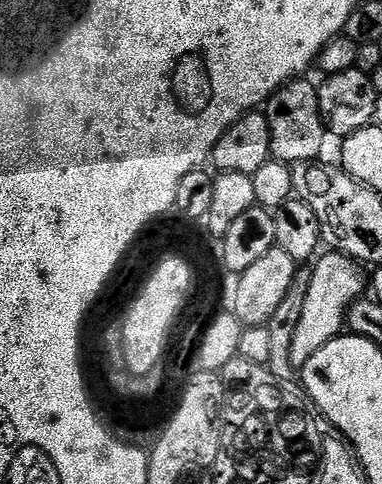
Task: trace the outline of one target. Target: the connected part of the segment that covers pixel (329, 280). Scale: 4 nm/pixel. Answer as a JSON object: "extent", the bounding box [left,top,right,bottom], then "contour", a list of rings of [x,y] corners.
{"extent":[291,250,366,370],"contour":[[[328,250],[315,261],[315,264],[311,269],[312,281],[307,291],[302,318],[298,321],[291,349],[292,362],[297,370],[303,369],[304,364],[310,362],[314,354],[322,350],[322,346],[326,346],[326,342],[330,342],[335,336],[345,331],[348,309],[366,292],[365,269],[357,261],[351,260],[349,256],[344,256],[335,250]]]}

